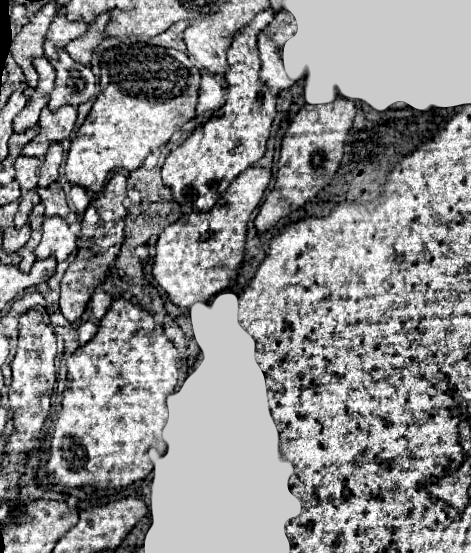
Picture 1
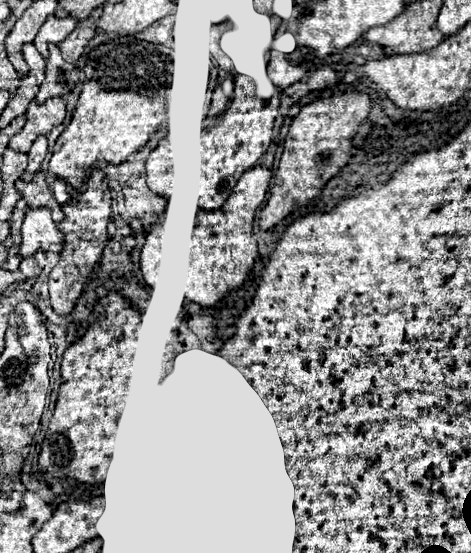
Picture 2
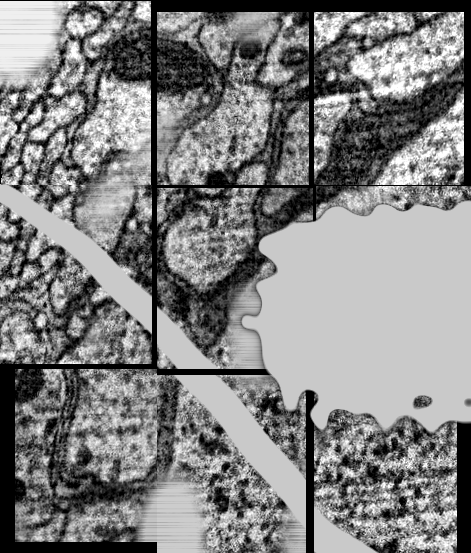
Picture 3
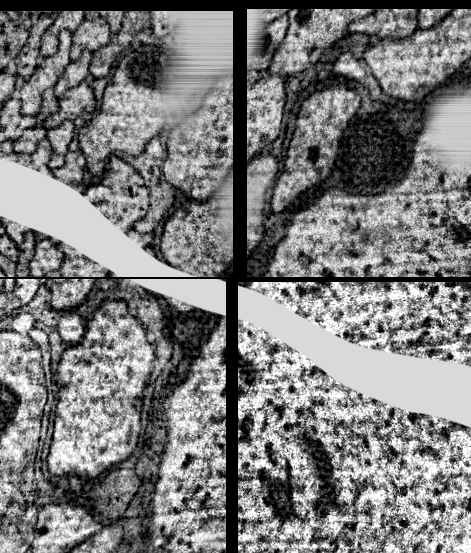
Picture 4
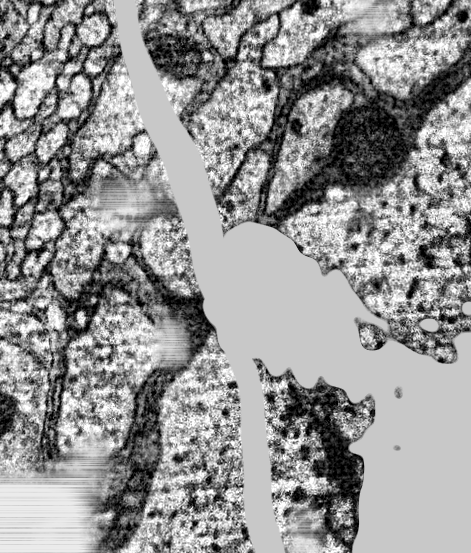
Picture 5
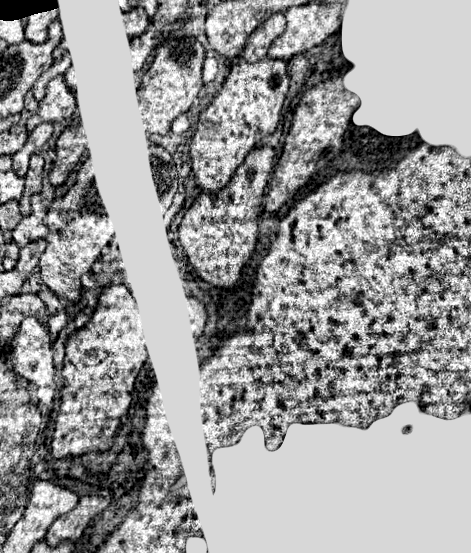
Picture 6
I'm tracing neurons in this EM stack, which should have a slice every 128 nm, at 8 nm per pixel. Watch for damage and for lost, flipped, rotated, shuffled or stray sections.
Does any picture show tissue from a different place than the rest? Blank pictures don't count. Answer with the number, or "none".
none

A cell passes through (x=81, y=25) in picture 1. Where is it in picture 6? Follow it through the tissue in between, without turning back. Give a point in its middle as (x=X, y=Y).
(x=135, y=23)

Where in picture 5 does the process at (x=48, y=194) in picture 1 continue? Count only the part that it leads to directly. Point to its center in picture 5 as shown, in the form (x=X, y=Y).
(x=52, y=191)

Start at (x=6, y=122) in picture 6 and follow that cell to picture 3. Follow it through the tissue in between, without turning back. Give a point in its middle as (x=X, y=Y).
(x=4, y=128)

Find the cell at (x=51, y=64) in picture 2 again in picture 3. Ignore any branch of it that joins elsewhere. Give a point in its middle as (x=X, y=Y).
(x=72, y=73)

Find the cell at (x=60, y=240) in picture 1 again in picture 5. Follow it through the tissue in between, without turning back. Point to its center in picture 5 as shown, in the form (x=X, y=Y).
(x=48, y=226)

